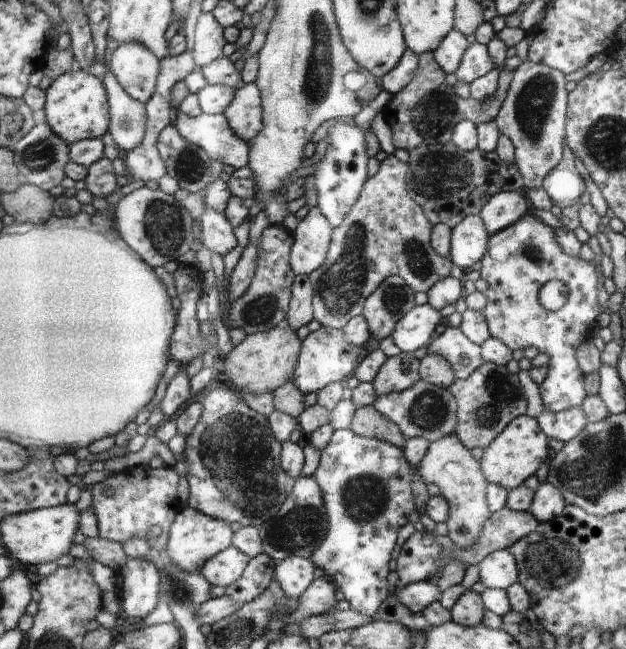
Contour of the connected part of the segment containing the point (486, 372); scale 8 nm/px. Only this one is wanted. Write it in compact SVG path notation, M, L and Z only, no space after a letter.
M484 362L473 375L456 379L446 389L453 395L457 405L457 422L453 432L470 449L481 448L484 451L508 424L526 412L528 404L518 376L511 374L506 365Z

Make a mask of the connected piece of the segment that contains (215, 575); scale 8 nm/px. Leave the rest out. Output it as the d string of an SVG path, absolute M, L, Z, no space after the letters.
M227 547L203 568L203 574L214 587L229 587L241 579L250 564L250 558L235 547Z

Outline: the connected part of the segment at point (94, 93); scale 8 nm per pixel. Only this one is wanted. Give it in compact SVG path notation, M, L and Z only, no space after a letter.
M80 67L56 78L47 90L47 120L51 128L71 146L85 139L100 139L111 132L109 93L102 78Z

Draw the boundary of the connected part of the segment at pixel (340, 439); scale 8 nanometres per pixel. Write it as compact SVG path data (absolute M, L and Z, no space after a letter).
M336 429L331 442L320 451L320 461L313 478L322 484L326 492L326 515L330 516L330 532L325 537L326 544L318 548L310 558L336 582L340 590L339 598L350 604L350 609L364 617L378 613L380 604L388 596L388 562L390 552L396 546L396 534L400 526L408 525L408 516L414 510L413 492L410 492L410 470L408 462L398 450L398 446L371 437L362 437L349 429Z

